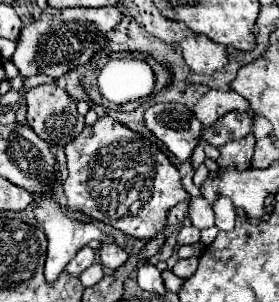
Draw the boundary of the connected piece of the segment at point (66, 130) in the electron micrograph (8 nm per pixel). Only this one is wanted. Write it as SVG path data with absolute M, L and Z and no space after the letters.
M42 84L42 86L30 88L26 94L26 106L28 106L26 124L32 126L32 130L48 144L64 146L70 140L74 140L84 128L84 116L78 114L76 100L70 98L70 94L58 88L56 84Z

